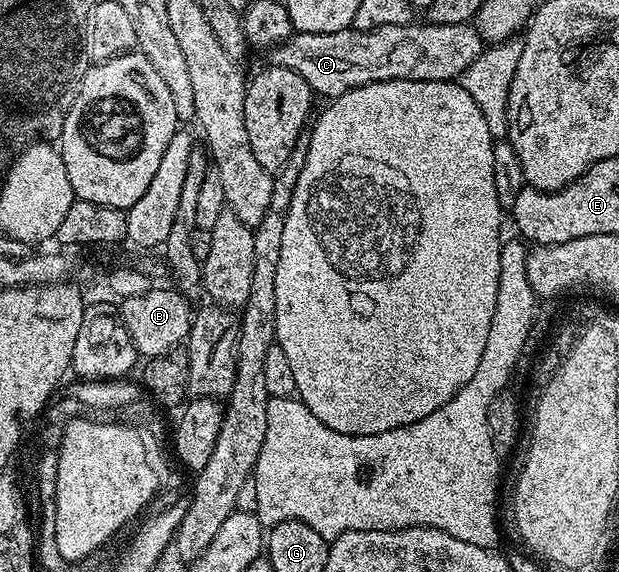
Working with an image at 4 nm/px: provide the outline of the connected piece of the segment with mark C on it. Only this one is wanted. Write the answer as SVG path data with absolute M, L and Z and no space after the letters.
M413 21L406 25L382 25L382 29L370 29L357 33L349 29L343 33L306 33L296 31L291 37L284 40L277 47L267 52L267 62L273 67L294 69L306 85L317 96L328 95L334 100L342 93L355 87L370 85L378 81L449 81L459 80L462 72L484 53L485 42L480 38L472 23L459 23L458 25L438 25L427 21Z

